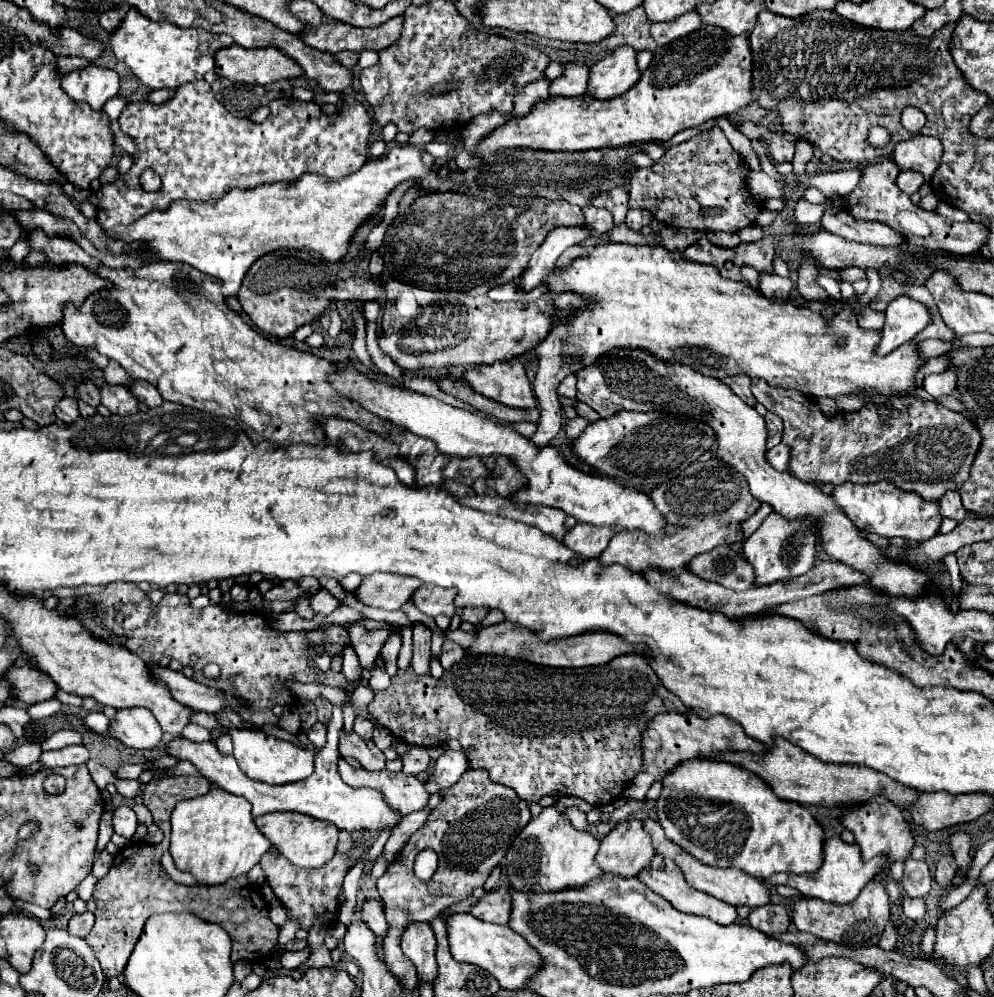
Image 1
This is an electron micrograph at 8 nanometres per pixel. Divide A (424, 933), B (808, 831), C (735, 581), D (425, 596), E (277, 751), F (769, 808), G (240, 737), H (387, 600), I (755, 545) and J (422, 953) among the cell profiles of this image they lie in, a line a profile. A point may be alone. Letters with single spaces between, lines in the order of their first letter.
A J
B F
C
D
E G
H
I

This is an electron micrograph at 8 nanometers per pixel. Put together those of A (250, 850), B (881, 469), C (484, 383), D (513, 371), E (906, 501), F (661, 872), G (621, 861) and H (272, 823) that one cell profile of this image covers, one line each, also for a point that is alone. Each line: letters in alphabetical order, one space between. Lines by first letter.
A
B
C D
E
F
G
H

